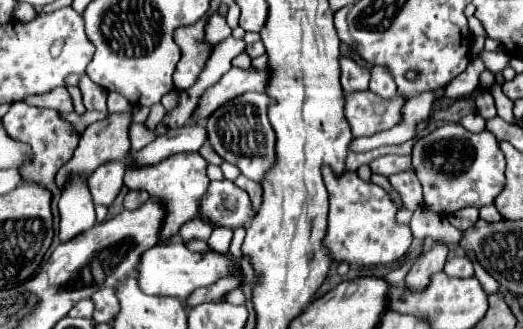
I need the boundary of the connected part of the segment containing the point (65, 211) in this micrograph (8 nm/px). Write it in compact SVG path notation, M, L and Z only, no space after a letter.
M70 174L62 190L58 210L60 210L60 242L68 242L70 238L90 230L96 224L94 202L90 198L90 190L82 174Z

